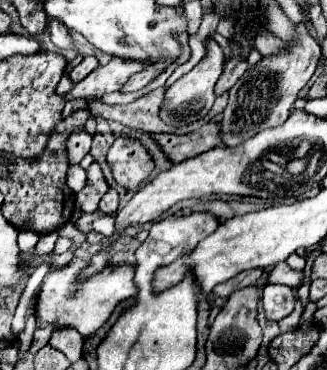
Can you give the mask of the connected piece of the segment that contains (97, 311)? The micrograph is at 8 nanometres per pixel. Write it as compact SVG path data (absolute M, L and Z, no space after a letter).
M72 258L66 266L62 266L60 270L54 270L50 274L46 274L42 286L40 286L40 296L38 296L38 320L40 326L46 324L54 324L56 328L62 326L74 326L84 338L92 336L112 314L114 306L120 300L132 298L136 294L136 286L132 282L134 276L134 268L130 264L122 264L116 266L114 270L104 270L96 276L92 276L90 280L84 282L76 282L76 274L88 266L88 260L82 258Z

